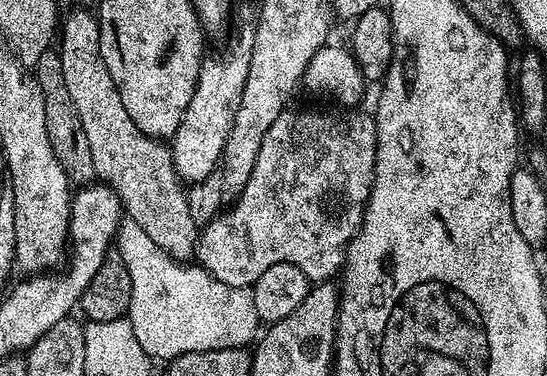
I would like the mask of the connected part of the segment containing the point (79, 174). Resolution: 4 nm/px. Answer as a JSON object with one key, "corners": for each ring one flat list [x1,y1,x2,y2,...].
{"corners":[[50,49,39,57,35,65,35,74,39,89,43,89,45,112,47,113,47,137,59,165,68,173,70,180,77,185,88,185,94,182,97,170,91,161,91,145,87,145,87,133,83,133,83,123,79,121,79,109,67,93,67,81,63,81,63,61,56,50]]}

